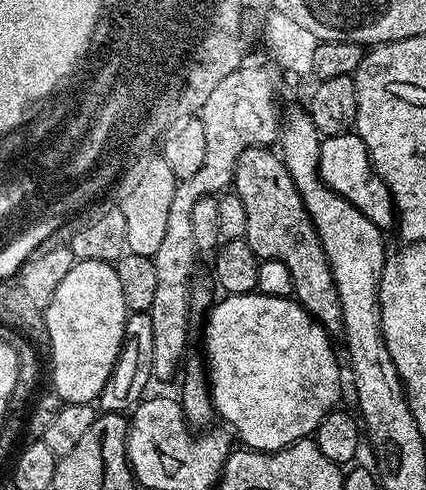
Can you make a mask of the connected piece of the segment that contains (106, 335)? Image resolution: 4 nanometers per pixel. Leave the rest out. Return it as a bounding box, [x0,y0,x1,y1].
[44,258,129,404]

